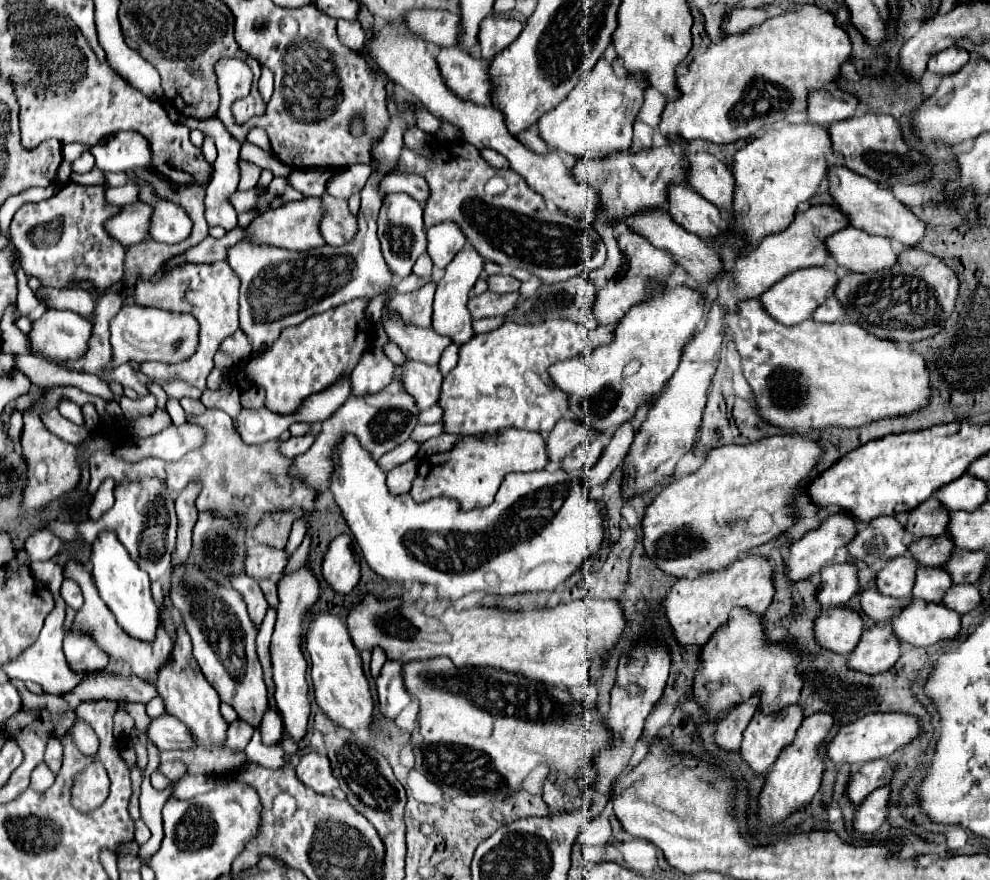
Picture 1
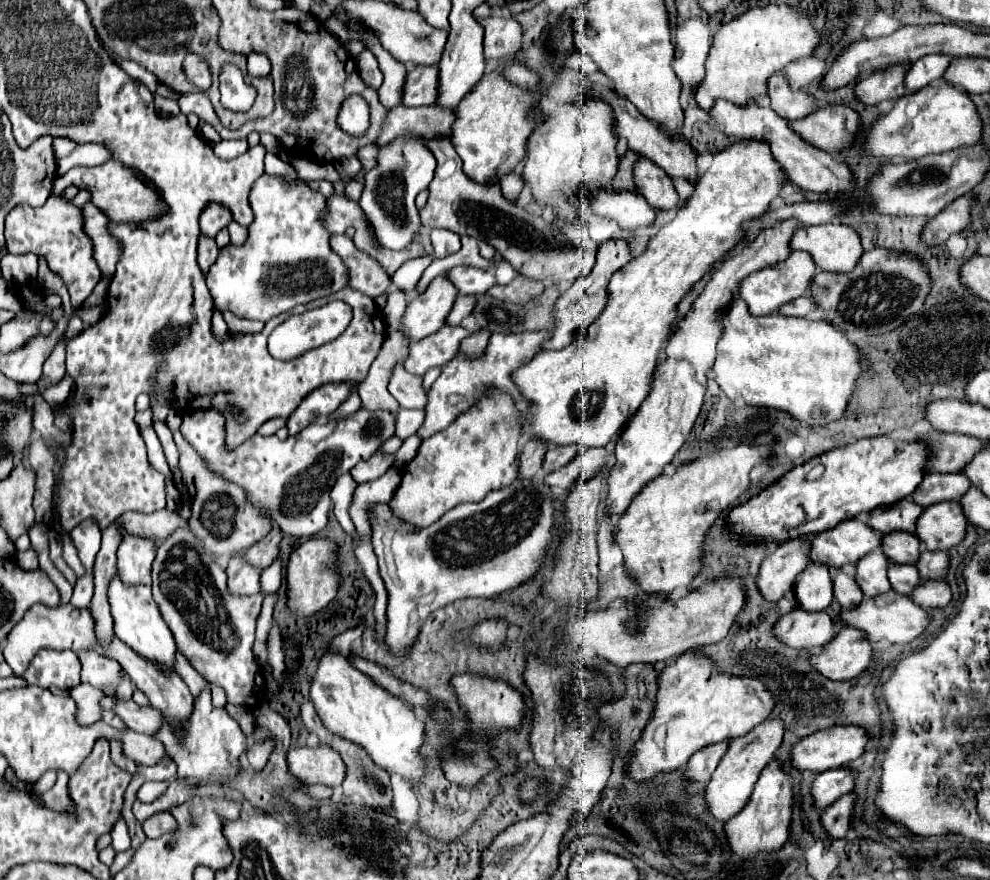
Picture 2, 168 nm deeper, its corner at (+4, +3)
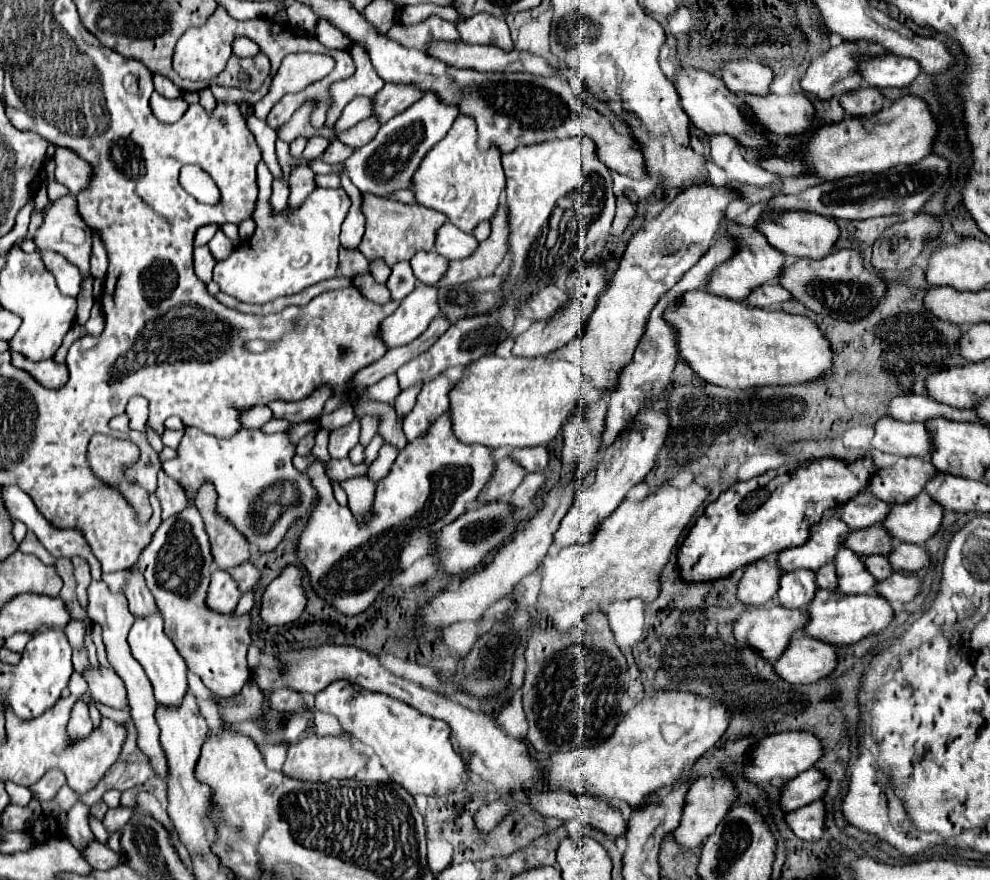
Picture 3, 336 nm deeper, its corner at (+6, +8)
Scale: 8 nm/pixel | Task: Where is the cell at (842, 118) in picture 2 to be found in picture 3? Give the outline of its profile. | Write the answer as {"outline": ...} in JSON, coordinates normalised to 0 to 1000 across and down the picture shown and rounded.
{"outline":[[[811,106],[779,110],[751,108],[751,115],[757,122],[757,133],[761,128],[761,135],[783,153],[811,153],[823,133],[823,119]]]}

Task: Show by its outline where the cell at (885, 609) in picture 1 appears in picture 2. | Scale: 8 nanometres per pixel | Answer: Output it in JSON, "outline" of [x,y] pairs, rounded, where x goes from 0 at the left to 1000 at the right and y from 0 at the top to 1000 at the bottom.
{"outline":[[[852,650],[841,652],[841,675],[852,693],[860,693],[872,682],[872,673],[868,670],[866,661]]]}

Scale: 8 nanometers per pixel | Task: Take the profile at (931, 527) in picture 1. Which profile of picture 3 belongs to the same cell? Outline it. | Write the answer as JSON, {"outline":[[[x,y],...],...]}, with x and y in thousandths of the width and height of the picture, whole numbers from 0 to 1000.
{"outline":[[[870,560],[864,565],[864,569],[858,569],[856,574],[849,576],[849,588],[860,597],[862,603],[866,601],[876,601],[880,597],[892,597],[892,592],[898,588],[900,574],[892,572],[886,567],[882,560]]]}

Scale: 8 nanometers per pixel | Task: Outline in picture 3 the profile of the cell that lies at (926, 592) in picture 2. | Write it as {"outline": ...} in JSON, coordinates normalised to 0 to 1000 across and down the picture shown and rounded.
{"outline":[[[902,651],[898,658],[888,660],[886,674],[894,678],[900,688],[910,688],[910,685],[922,683],[930,674],[930,665],[932,660],[926,658],[924,653]]]}

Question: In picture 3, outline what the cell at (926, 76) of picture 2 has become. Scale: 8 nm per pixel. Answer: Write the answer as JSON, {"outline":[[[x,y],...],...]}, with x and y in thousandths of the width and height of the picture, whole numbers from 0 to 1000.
{"outline":[[[894,63],[888,67],[874,67],[870,69],[870,85],[872,97],[878,99],[918,99],[930,81],[928,69],[906,65],[906,63]]]}

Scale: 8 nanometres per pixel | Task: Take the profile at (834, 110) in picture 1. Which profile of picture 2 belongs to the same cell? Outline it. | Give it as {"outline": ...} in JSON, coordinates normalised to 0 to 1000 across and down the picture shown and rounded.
{"outline":[[[781,84],[781,89],[777,89],[775,93],[775,107],[779,114],[779,123],[795,134],[795,136],[805,136],[815,132],[817,127],[823,125],[821,111],[815,105],[801,105],[797,100],[797,93],[789,86],[789,84]]]}

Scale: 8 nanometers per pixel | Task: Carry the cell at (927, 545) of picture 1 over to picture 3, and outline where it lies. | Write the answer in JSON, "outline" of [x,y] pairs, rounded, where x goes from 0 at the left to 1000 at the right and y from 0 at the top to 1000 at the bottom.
{"outline":[[[884,597],[876,601],[862,603],[860,610],[856,610],[856,622],[868,631],[896,631],[902,626],[902,610],[896,606],[894,599]]]}

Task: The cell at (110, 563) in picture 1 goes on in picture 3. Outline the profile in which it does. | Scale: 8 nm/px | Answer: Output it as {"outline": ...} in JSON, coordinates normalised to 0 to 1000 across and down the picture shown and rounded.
{"outline":[[[159,692],[155,699],[148,701],[136,701],[136,708],[130,717],[128,724],[134,747],[142,753],[142,758],[146,760],[155,785],[157,785],[157,794],[163,801],[181,801],[185,797],[185,790],[189,788],[189,758],[185,747],[181,744],[181,740],[177,738],[177,733],[169,726],[167,717],[165,717],[165,699]]]}

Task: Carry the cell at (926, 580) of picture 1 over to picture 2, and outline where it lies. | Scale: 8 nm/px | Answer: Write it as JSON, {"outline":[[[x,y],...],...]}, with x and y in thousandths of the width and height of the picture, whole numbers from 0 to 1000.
{"outline":[[[898,641],[898,648],[896,648],[896,657],[900,661],[900,668],[904,673],[910,673],[910,675],[918,675],[922,670],[922,666],[930,664],[928,659],[928,652],[926,652],[926,645],[924,643],[908,643],[908,641]]]}

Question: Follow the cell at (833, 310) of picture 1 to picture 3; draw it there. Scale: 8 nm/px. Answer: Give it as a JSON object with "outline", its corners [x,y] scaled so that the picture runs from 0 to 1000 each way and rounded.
{"outline":[[[769,324],[767,328],[763,328],[759,340],[755,340],[755,344],[769,349],[769,351],[775,351],[775,349],[785,351],[793,342],[799,342],[799,340],[801,340],[801,335],[795,333],[795,328],[791,328],[789,324]]]}

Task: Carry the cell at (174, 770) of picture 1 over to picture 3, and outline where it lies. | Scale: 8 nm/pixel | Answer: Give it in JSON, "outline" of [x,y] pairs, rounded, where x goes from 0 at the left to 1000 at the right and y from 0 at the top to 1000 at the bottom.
{"outline":[[[128,824],[128,842],[120,858],[120,865],[116,865],[116,869],[108,874],[104,885],[92,899],[80,903],[80,908],[92,917],[102,910],[106,899],[110,897],[126,899],[146,890],[148,883],[157,883],[157,876],[153,872],[153,865],[142,856],[138,847],[138,828],[134,824]]]}

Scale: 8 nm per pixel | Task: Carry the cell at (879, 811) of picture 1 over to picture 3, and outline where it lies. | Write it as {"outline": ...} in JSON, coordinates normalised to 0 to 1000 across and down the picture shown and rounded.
{"outline":[[[823,910],[815,917],[795,924],[793,933],[807,953],[827,956],[833,947],[833,924],[833,910]]]}

